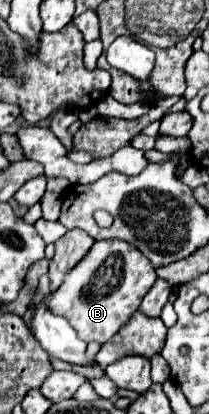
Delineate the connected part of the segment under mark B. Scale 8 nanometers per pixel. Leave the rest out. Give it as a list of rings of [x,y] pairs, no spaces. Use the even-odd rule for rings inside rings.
[[[123,240],[95,242],[85,258],[65,276],[59,290],[49,294],[47,310],[67,318],[81,340],[97,340],[103,344],[137,312],[143,294],[151,290],[155,280],[155,268],[135,246]]]

